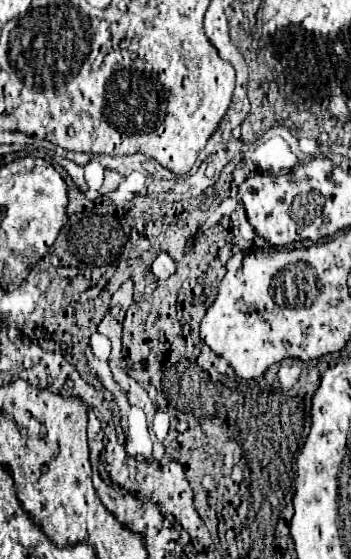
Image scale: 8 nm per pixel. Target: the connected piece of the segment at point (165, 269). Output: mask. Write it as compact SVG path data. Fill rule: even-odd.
M160 252L160 254L154 258L150 270L152 270L152 274L154 274L156 278L166 280L166 278L170 278L170 276L176 272L176 264L174 264L174 260L172 260L170 254Z

